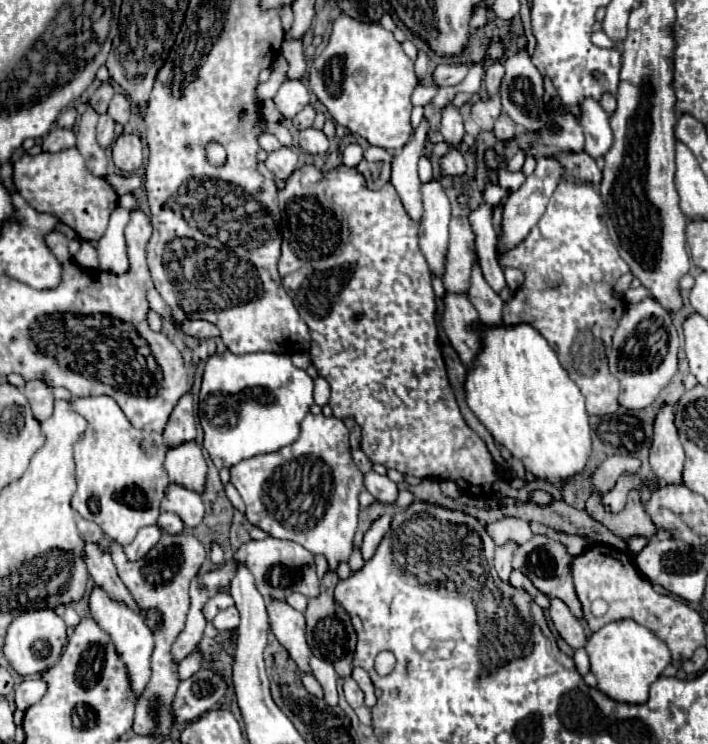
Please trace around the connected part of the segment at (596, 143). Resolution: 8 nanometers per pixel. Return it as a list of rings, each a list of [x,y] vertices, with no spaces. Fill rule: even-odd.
[[[591,97],[581,103],[581,125],[585,133],[585,151],[595,159],[603,157],[613,143],[613,133],[609,127],[609,115]]]

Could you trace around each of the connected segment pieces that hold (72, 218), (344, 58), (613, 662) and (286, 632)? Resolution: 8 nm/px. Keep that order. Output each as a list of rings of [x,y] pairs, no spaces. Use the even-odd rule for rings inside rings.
[[[71,147],[59,153],[19,155],[13,163],[13,181],[19,195],[37,211],[49,213],[73,227],[81,239],[101,239],[107,229],[109,215],[119,205],[119,197],[105,177],[95,177],[87,171],[81,153]]]
[[[341,13],[331,29],[331,37],[321,51],[321,55],[309,67],[309,87],[317,95],[317,99],[327,107],[329,115],[335,123],[347,127],[353,135],[363,137],[373,147],[381,147],[387,151],[401,149],[411,137],[411,93],[417,87],[417,75],[413,69],[413,61],[405,55],[399,41],[395,41],[393,33],[387,31],[377,21],[357,21],[345,13]]]
[[[633,619],[611,621],[591,635],[587,641],[587,653],[591,661],[591,671],[597,677],[597,687],[607,697],[621,703],[643,703],[647,701],[649,685],[663,673],[671,663],[669,647],[653,635],[647,627]]]
[[[267,599],[267,613],[271,631],[277,641],[289,651],[291,659],[301,671],[309,671],[309,645],[305,641],[305,617],[295,611],[287,601]]]

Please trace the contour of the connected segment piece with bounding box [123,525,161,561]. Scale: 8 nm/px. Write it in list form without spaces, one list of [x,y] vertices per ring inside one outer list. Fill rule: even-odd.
[[[149,525],[149,527],[143,527],[139,529],[135,541],[131,545],[125,545],[125,553],[129,557],[129,561],[137,561],[139,557],[143,557],[161,537],[161,529],[157,525]]]

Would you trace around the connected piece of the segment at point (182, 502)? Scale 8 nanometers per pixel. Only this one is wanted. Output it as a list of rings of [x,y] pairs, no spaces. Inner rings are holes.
[[[169,483],[165,489],[165,497],[161,501],[161,511],[173,511],[179,513],[185,525],[197,527],[203,519],[203,501],[201,493],[191,491],[183,485]]]

